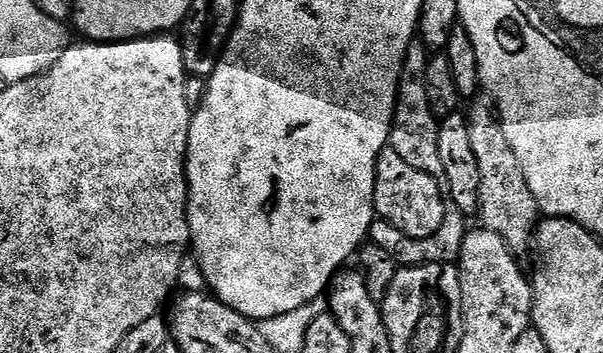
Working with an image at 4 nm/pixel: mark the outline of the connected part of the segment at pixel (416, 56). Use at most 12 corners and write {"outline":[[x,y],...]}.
{"outline":[[431,53],[404,54],[390,127],[392,150],[447,183],[439,117],[424,74]]}

